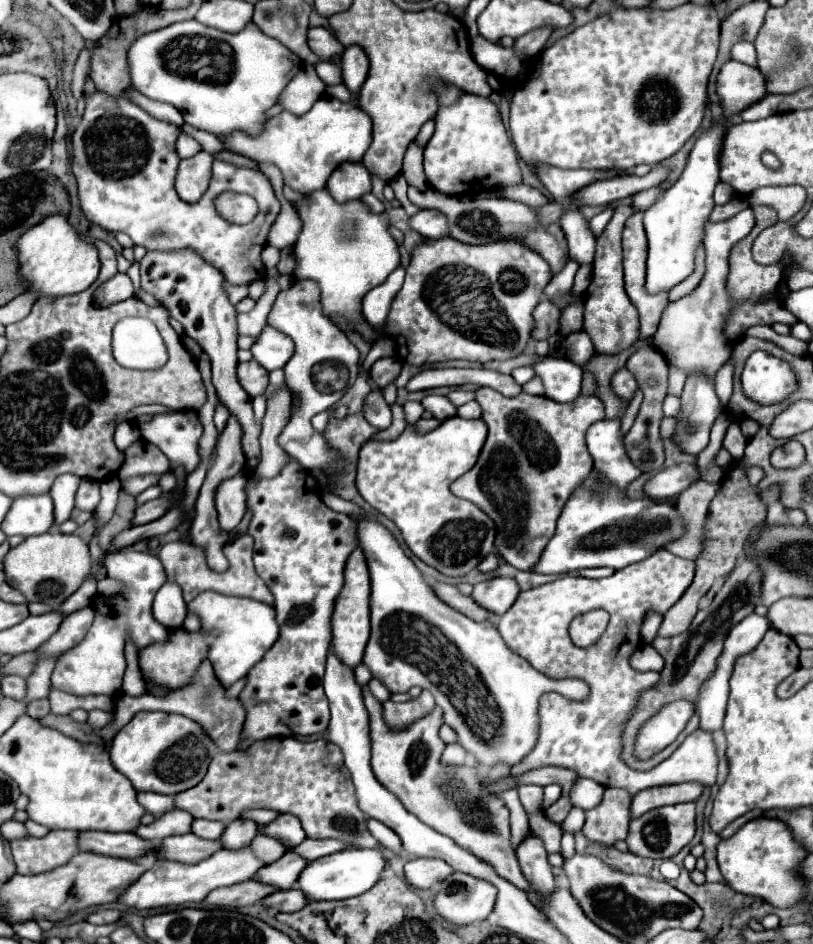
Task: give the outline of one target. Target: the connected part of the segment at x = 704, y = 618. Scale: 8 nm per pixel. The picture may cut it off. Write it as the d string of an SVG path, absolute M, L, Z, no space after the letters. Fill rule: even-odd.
M752 546L746 548L744 556L740 558L738 566L732 570L732 574L728 576L726 584L720 588L720 592L714 596L712 604L706 610L700 610L696 614L696 618L692 620L692 626L674 638L654 638L652 646L666 658L666 668L662 670L662 680L658 682L658 686L654 690L648 690L642 694L642 698L638 700L638 706L632 714L632 718L626 724L624 730L624 760L634 768L634 770L650 770L656 764L660 764L662 760L666 760L682 742L688 734L692 734L698 728L698 712L694 712L694 716L688 720L686 728L682 730L682 734L664 750L660 750L658 754L654 754L648 760L638 760L634 756L634 742L636 742L636 734L642 728L644 722L648 722L654 714L658 714L658 710L662 710L662 706L666 706L668 702L676 702L676 700L688 700L688 702L698 702L698 694L702 684L712 676L712 672L716 670L716 660L720 658L722 650L724 650L724 640L730 632L730 628L734 628L738 622L742 622L746 616L750 616L756 608L756 604L760 604L760 594L762 594L762 570L758 568L758 562L754 560L756 554L752 550Z

